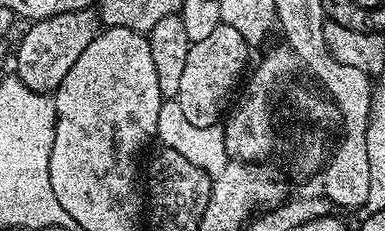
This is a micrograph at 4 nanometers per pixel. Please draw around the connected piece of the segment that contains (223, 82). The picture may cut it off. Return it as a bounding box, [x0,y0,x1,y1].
[174,23,250,127]

